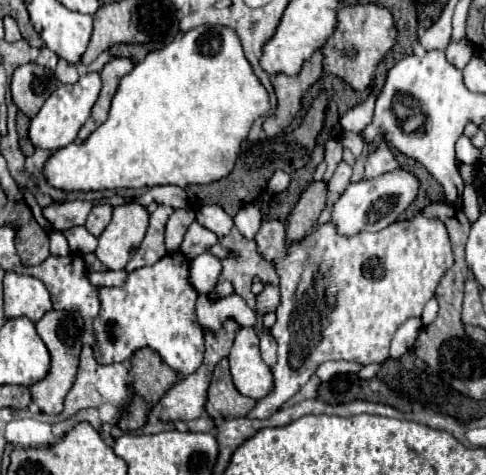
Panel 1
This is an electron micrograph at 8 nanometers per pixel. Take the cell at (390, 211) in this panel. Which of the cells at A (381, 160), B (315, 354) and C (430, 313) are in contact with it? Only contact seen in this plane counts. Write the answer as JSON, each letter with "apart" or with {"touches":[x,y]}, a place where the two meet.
{"A":{"touches":[382,174]},"B":{"touches":[359,232]},"C":"apart"}

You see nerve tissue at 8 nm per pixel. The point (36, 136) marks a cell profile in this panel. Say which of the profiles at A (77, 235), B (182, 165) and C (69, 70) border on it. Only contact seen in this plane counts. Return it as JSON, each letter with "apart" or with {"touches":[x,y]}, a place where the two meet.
{"A":"apart","B":{"touches":[63,146]},"C":{"touches":[69,83]}}

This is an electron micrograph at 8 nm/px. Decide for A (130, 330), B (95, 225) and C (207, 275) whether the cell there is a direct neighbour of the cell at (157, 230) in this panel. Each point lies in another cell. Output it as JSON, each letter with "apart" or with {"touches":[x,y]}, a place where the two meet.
{"A":{"touches":[150,264]},"B":"apart","C":"apart"}

